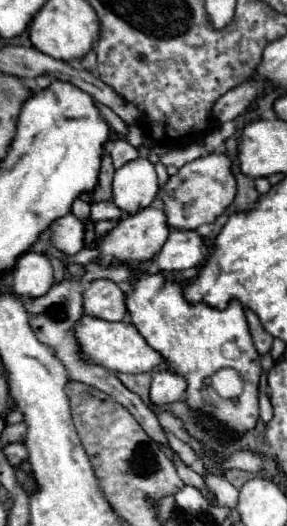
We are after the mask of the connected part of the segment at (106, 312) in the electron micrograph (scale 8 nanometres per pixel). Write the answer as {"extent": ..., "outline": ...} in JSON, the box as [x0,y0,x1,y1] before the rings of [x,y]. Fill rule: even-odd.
{"extent":[84,280,126,322],"outline":[[[94,280],[84,290],[84,310],[90,316],[118,322],[126,316],[124,292],[112,280]]]}

